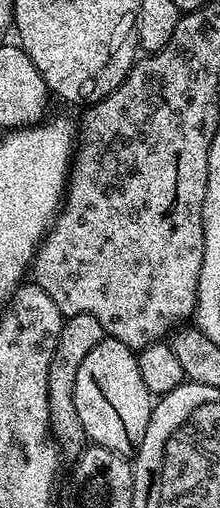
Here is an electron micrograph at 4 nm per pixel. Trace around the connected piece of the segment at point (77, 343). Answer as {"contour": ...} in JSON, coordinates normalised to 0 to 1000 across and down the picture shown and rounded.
{"contour":[[[336,618],[295,628],[282,650],[264,657],[264,681],[245,681],[245,697],[227,705],[227,736],[218,738],[218,789],[227,791],[227,850],[250,872],[327,902],[359,900],[391,880],[391,860],[373,831],[355,831],[355,807],[336,799],[336,752],[355,752],[355,728],[373,720],[373,705],[445,681],[445,673],[482,667],[464,634],[427,626],[427,618]]]}

